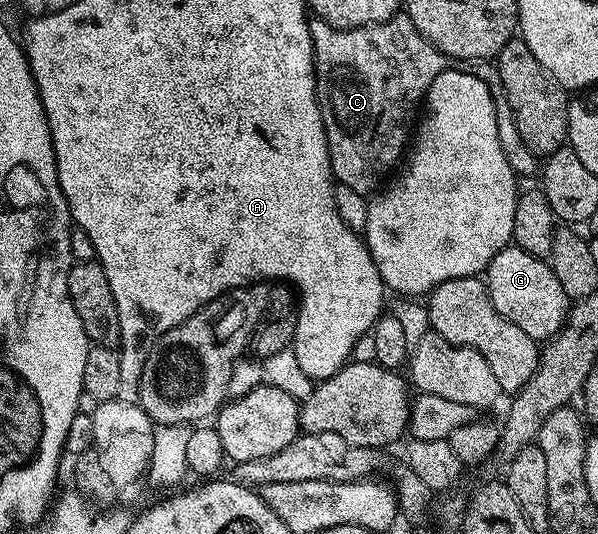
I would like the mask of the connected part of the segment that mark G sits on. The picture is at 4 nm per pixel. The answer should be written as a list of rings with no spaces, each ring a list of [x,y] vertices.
[[[510,243],[490,259],[482,280],[488,286],[490,303],[494,303],[498,315],[510,319],[514,327],[522,327],[537,343],[547,342],[564,326],[570,302],[566,291],[562,291],[562,283],[558,283],[558,275],[554,275],[545,258],[530,255]]]

